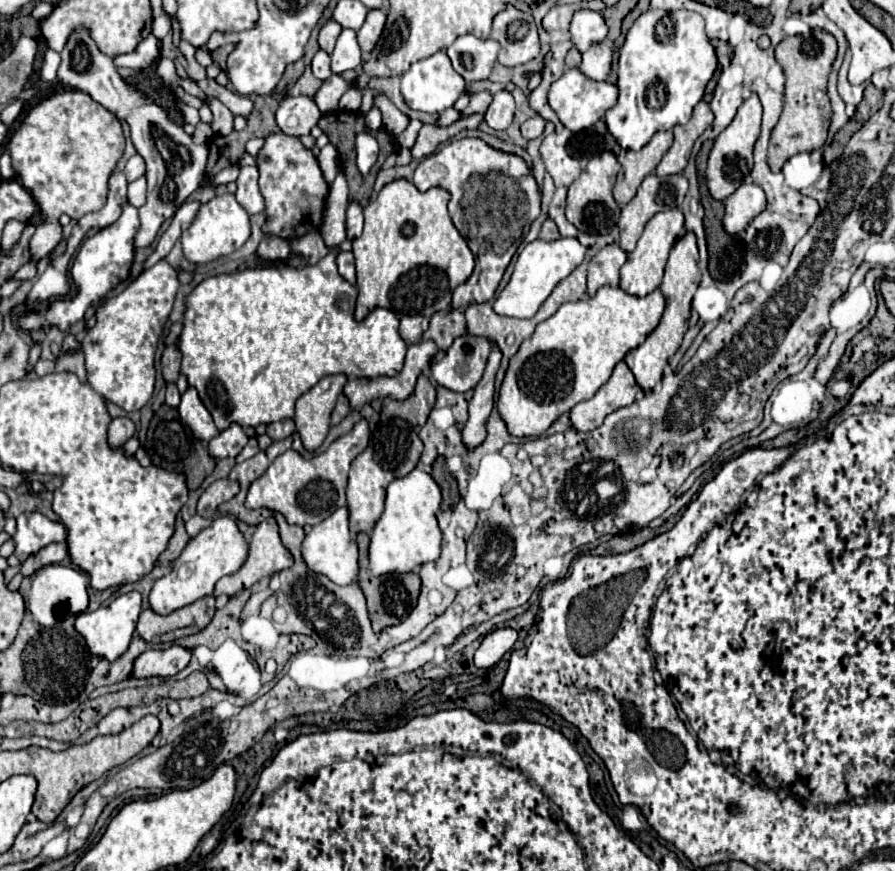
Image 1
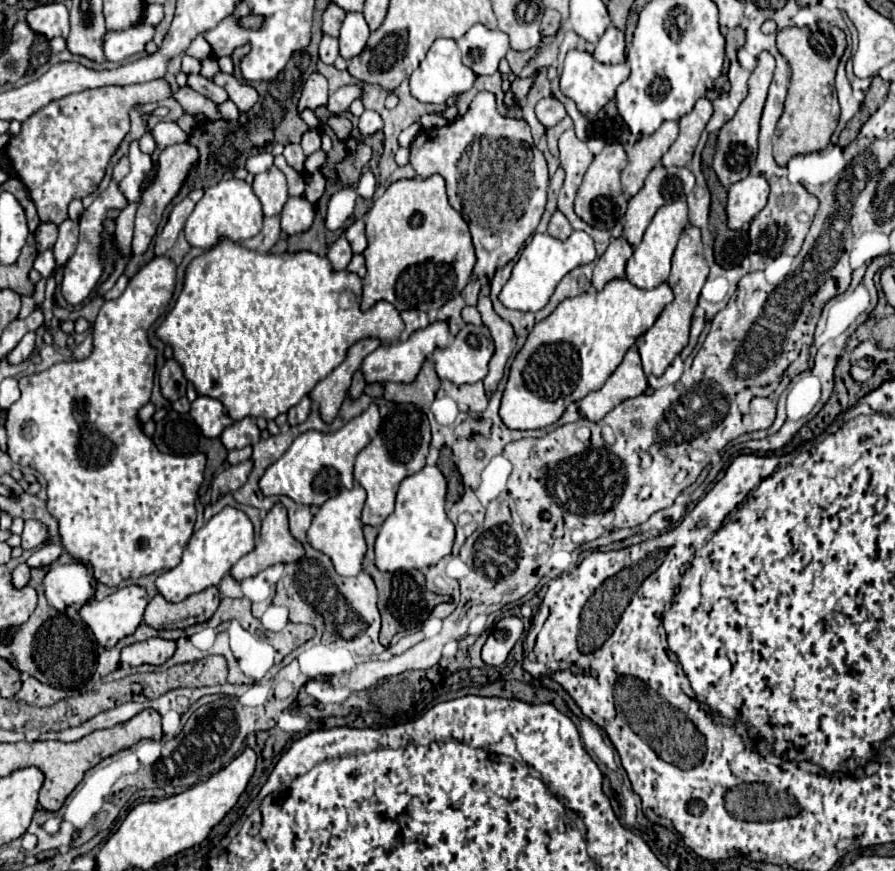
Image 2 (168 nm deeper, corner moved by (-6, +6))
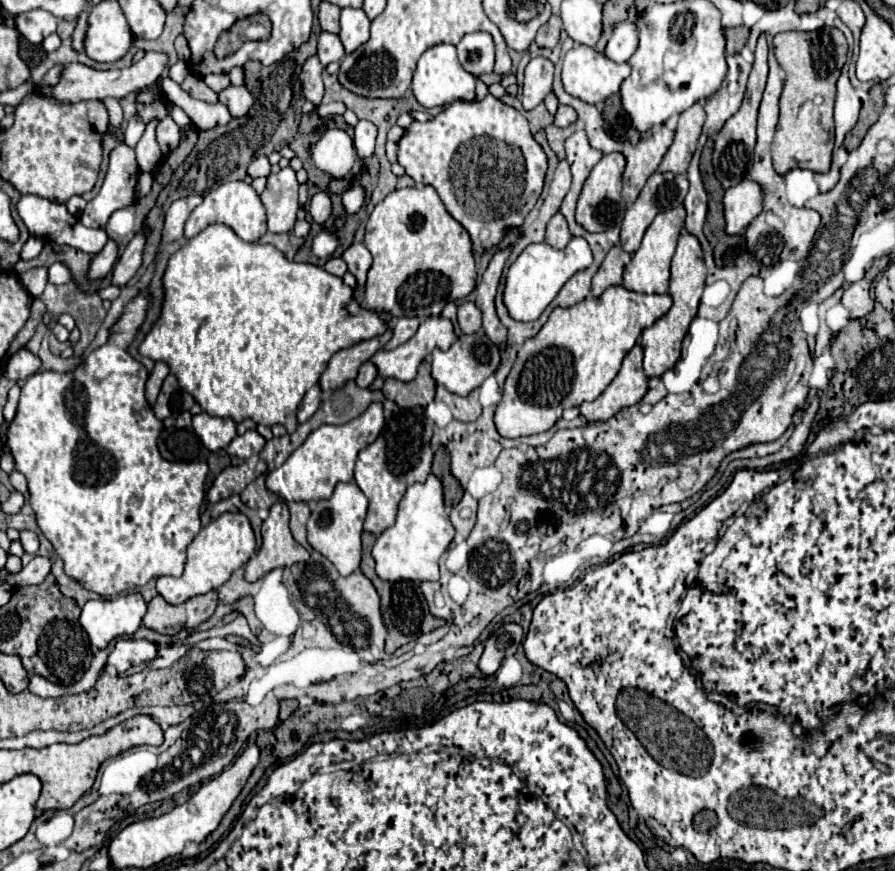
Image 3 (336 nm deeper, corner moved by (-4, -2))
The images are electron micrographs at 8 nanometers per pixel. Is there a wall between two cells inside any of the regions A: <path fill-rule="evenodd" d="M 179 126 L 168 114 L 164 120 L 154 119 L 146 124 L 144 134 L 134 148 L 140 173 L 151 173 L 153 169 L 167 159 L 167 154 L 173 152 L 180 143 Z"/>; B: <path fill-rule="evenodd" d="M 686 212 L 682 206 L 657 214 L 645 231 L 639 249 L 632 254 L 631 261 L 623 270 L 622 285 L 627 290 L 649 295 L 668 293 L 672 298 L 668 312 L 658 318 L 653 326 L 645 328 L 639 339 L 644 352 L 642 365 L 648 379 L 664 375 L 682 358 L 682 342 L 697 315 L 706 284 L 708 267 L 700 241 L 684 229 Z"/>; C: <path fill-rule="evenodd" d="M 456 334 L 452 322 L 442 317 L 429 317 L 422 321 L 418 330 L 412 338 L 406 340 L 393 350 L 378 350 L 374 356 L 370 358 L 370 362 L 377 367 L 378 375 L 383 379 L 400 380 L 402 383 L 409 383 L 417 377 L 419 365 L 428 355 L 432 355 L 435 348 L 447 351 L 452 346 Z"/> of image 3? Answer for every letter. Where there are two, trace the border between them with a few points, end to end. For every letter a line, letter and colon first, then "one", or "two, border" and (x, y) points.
A: two, border (158, 122), (154, 133), (160, 154), (164, 158)
B: two, border (683, 228), (677, 238), (674, 253), (669, 263), (668, 292)
C: one

